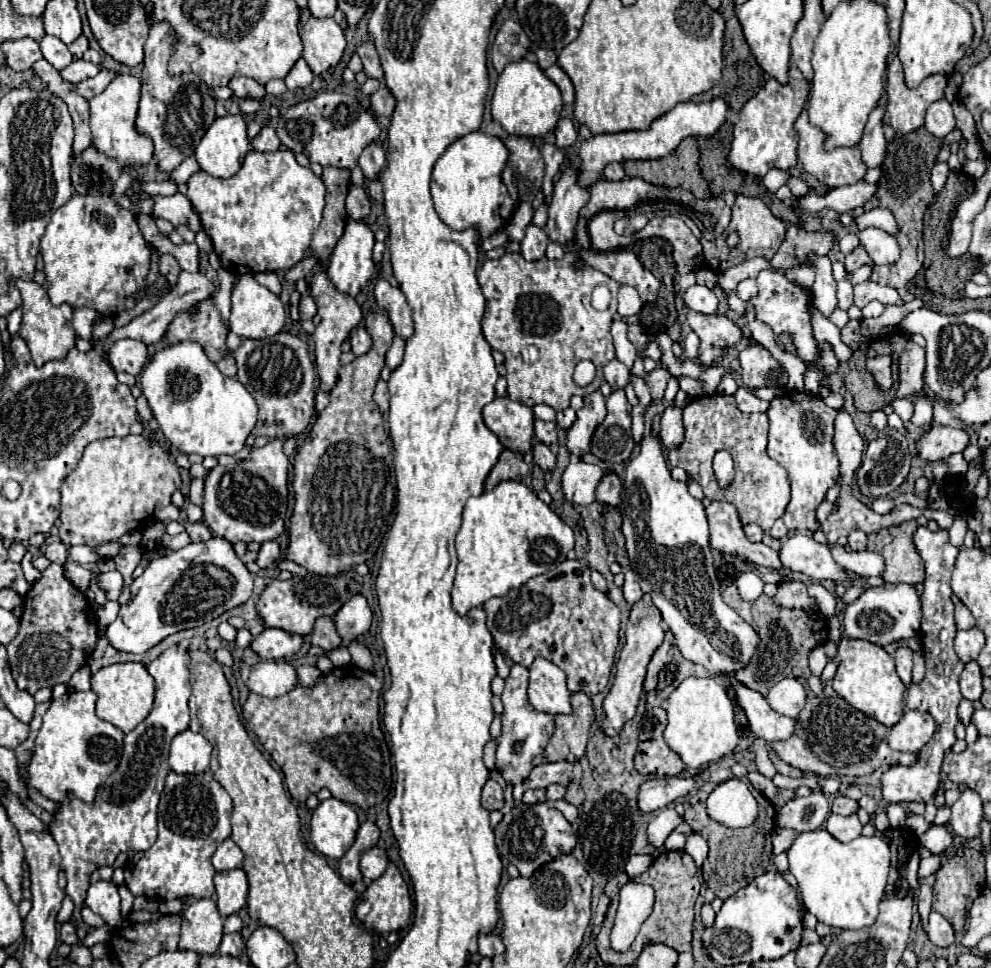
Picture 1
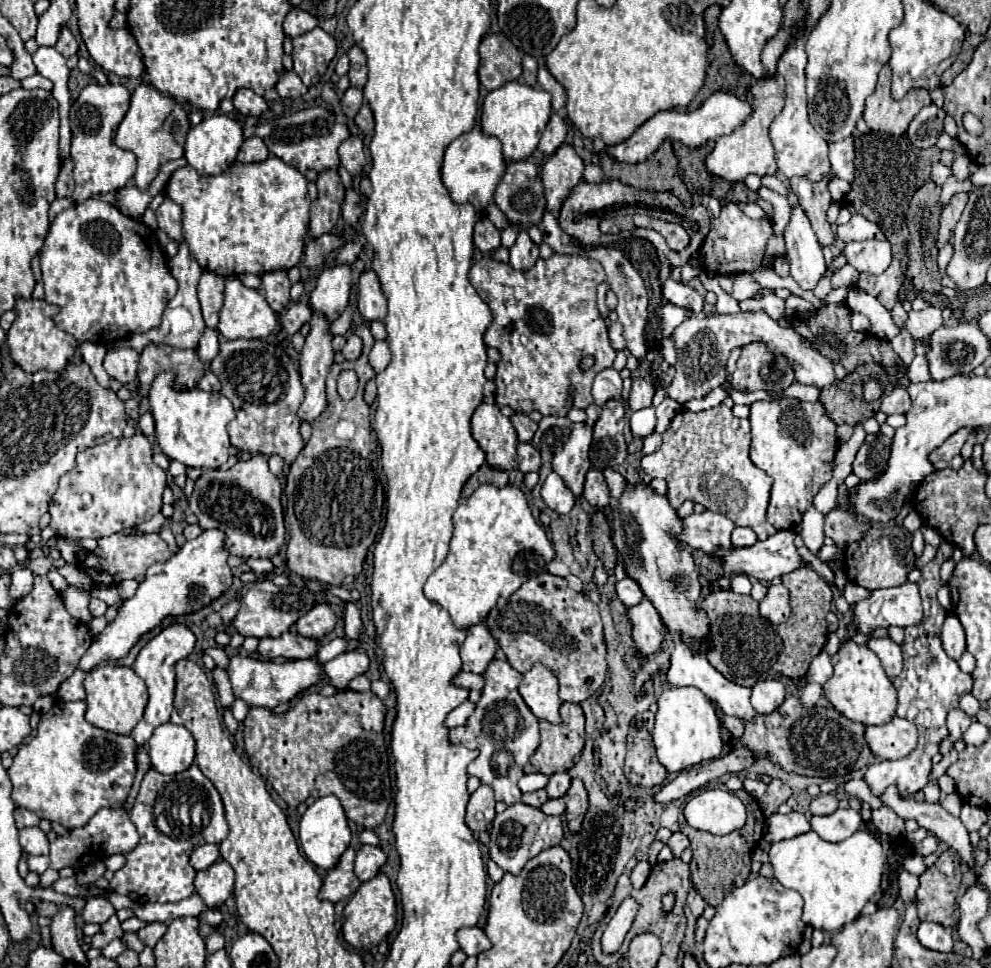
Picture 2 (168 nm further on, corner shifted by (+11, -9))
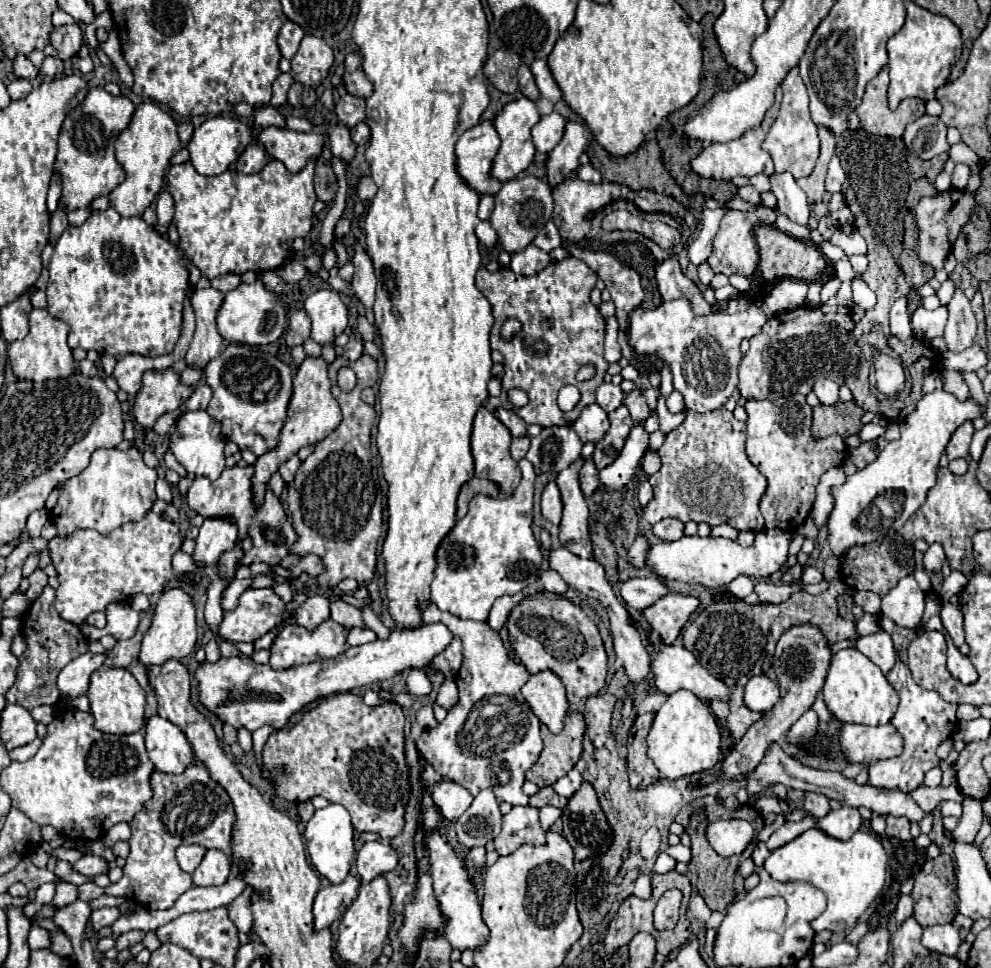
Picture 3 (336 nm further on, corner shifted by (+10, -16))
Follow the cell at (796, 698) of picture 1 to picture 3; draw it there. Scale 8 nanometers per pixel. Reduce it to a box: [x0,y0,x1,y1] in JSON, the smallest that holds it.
[744,676,780,712]

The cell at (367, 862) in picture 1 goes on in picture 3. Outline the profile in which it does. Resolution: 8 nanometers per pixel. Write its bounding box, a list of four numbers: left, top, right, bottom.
[356,842,398,884]

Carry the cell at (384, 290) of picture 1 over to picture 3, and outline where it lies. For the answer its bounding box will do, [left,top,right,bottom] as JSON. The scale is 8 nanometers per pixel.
[352,250,376,312]

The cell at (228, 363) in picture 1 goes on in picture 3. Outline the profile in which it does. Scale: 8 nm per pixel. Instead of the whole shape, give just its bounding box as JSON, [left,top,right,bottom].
[186,382,212,410]

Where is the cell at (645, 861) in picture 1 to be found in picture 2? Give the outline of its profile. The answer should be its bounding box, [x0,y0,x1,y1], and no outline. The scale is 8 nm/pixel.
[631,861,653,889]

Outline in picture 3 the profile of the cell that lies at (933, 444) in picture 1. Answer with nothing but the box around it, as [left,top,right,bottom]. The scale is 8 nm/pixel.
[946,422,974,460]

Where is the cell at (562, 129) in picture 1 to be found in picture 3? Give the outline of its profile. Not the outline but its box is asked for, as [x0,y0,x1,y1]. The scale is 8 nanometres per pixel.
[532,112,566,154]

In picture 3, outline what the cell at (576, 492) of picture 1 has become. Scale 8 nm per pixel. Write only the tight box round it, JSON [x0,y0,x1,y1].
[542,482,562,524]

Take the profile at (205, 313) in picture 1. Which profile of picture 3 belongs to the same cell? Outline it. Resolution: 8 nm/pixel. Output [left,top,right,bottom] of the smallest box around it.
[132,368,192,430]

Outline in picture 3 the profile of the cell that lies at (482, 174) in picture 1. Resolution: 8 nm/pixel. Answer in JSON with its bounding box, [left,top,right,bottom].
[456,120,502,196]

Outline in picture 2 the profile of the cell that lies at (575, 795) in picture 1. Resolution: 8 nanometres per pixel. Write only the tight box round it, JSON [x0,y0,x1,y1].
[563,779,589,833]

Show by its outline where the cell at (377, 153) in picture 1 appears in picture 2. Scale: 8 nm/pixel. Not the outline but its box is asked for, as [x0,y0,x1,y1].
[337,133,365,175]

